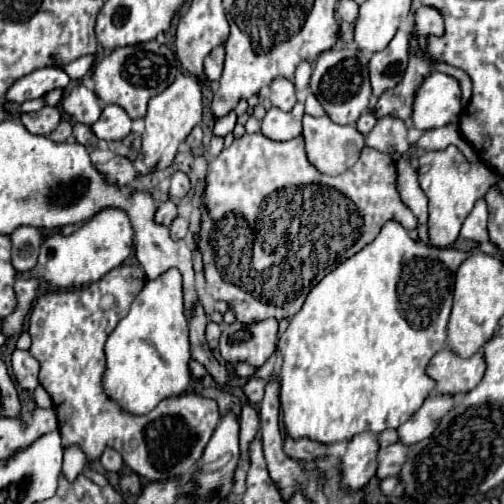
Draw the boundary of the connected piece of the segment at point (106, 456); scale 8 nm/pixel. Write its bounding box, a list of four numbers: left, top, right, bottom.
[101,448,123,472]

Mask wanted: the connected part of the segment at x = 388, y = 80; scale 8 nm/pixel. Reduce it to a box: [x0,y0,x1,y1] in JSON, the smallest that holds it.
[369,22,409,96]

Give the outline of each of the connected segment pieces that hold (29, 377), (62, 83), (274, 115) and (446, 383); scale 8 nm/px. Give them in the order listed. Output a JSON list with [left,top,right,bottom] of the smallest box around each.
[[11,350,39,390],[7,66,71,104],[261,104,303,140],[427,348,485,394]]

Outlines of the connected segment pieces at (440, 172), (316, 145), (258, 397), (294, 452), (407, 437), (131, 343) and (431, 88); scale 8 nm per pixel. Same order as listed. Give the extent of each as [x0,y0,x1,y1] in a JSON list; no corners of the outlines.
[[417,146,501,248],[303,116,365,176],[243,378,265,406],[283,436,327,460],[397,392,455,444],[105,268,197,414],[413,70,461,130]]

